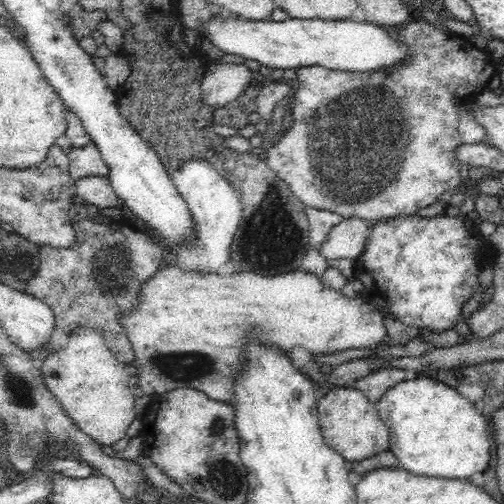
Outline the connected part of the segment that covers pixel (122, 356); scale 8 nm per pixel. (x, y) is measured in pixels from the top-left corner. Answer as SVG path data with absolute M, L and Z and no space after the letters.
M95 219L80 220L71 224L75 234L75 243L68 248L52 248L39 245L39 267L33 277L27 280L26 293L45 302L55 316L55 328L67 335L79 327L88 327L103 336L105 345L120 364L135 366L134 348L119 323L119 312L135 307L142 284L160 270L163 248L154 243L148 232L131 229L111 221L98 224Z

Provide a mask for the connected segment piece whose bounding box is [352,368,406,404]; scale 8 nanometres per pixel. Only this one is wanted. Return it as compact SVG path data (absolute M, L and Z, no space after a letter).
M380 368L380 370L370 372L368 376L362 376L352 386L361 390L366 398L375 404L387 390L390 390L390 387L396 386L398 382L404 382L404 380L406 380L406 374L402 369Z

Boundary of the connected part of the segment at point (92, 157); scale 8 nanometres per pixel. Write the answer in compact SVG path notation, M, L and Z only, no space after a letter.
M92 142L81 148L73 148L68 154L70 178L76 181L90 175L107 178L109 170L99 154Z

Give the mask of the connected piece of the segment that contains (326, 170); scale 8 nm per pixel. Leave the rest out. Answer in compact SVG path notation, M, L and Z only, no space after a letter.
M407 21L406 26L401 28L396 37L400 43L410 47L410 60L394 64L392 77L386 77L384 74L362 74L358 72L346 72L327 70L321 66L306 66L297 70L297 84L292 106L292 126L285 131L284 136L280 138L278 144L267 146L264 150L266 154L264 159L267 165L278 175L282 182L288 185L290 192L294 194L299 201L306 207L316 208L317 210L328 210L346 218L360 218L369 223L386 219L392 219L401 215L415 215L419 210L434 204L438 198L448 191L457 190L461 177L458 173L461 163L455 156L455 151L463 144L462 138L458 132L458 105L456 102L470 96L474 96L487 89L493 76L497 74L497 63L493 55L487 49L480 49L474 46L470 39L453 34L444 27L435 27L429 22Z

